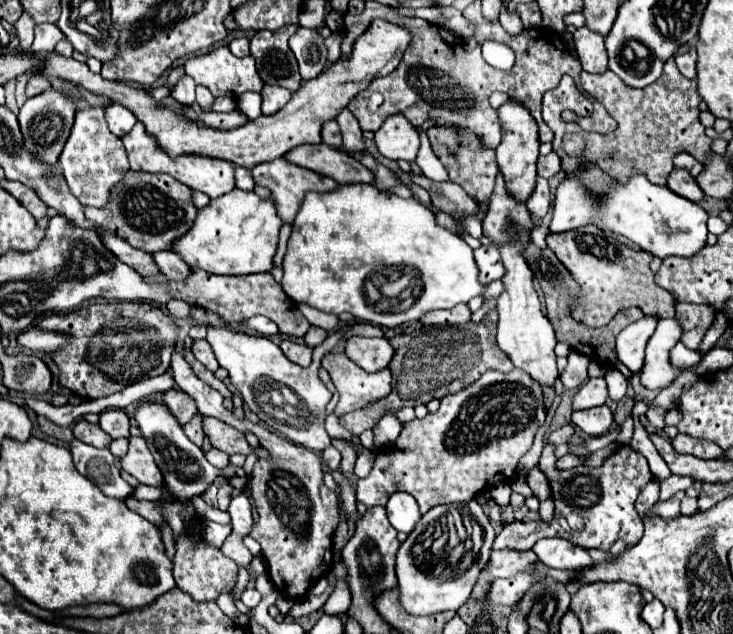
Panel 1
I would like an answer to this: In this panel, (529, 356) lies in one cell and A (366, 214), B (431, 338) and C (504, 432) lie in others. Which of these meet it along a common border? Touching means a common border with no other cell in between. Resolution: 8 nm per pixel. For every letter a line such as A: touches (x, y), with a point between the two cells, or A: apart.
A: touches (502, 289)
B: touches (498, 344)
C: touches (529, 375)

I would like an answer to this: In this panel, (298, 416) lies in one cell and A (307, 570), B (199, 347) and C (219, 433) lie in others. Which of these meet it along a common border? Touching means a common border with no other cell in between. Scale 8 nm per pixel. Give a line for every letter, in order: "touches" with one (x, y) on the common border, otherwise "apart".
A: touches (289, 439)
B: touches (213, 352)
C: apart

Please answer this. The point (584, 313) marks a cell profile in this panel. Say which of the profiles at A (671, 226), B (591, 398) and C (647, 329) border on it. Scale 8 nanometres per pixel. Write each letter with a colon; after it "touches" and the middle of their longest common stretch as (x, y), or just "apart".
A: touches (584, 226)
B: apart
C: touches (653, 314)

